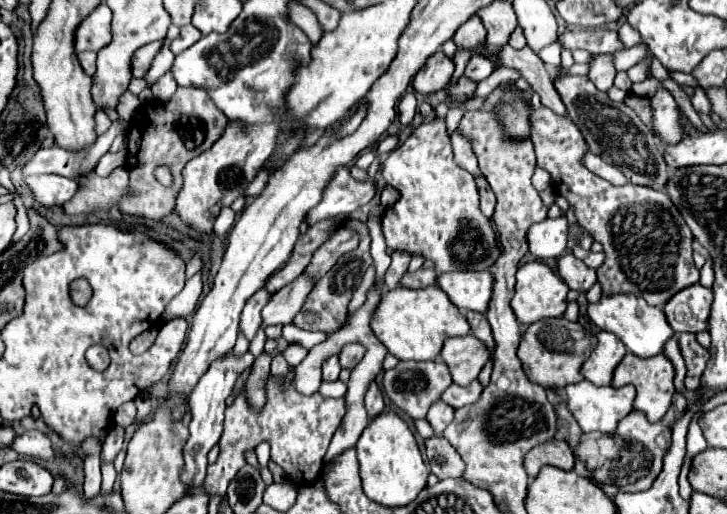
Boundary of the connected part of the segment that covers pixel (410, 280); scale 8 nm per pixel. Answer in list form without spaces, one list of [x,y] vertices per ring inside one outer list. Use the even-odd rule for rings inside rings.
[[[418,269],[414,275],[406,273],[400,283],[404,287],[410,287],[410,289],[422,289],[422,287],[434,285],[436,279],[438,279],[438,273],[434,269]]]

